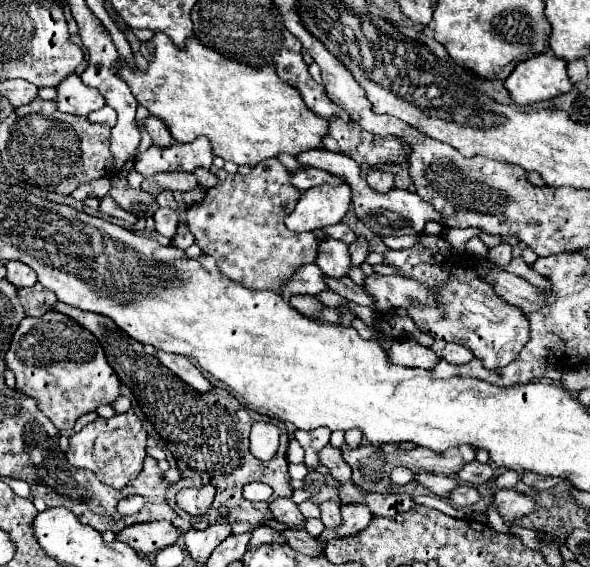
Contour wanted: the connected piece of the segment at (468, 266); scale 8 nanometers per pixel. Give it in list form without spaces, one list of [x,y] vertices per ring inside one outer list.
[[[422,233],[420,239],[408,249],[388,249],[382,263],[396,267],[398,275],[416,279],[436,291],[438,305],[412,303],[412,307],[408,309],[408,315],[416,323],[416,327],[436,339],[468,347],[474,357],[484,363],[486,369],[506,367],[528,343],[528,317],[518,307],[512,307],[504,299],[500,299],[494,287],[480,277],[480,273],[476,271],[482,263],[480,259],[474,259],[466,253],[456,255],[444,237]]]

